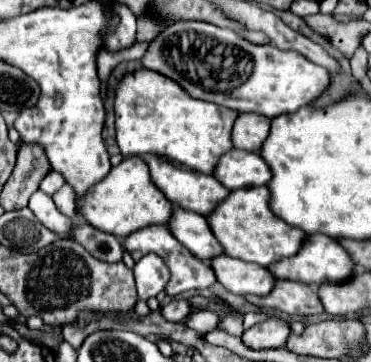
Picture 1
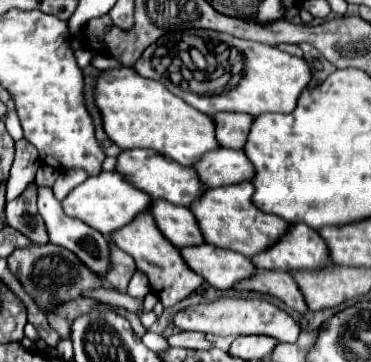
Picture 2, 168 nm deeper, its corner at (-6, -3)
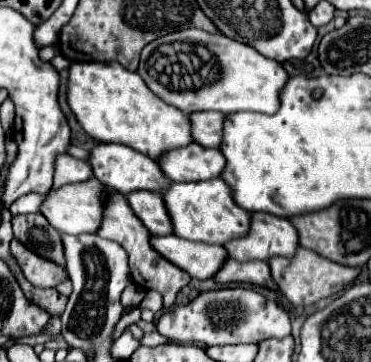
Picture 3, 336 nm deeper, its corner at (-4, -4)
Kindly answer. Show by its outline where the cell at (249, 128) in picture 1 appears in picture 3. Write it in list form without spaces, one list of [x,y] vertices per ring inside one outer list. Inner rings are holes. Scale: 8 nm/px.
[[[217,111],[191,113],[189,123],[193,129],[193,141],[195,143],[199,143],[203,147],[219,147],[223,113],[217,113]]]

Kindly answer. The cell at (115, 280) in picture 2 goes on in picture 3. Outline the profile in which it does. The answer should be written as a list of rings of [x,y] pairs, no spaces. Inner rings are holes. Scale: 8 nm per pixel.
[[[129,285],[129,287],[125,287],[125,291],[121,295],[121,303],[123,303],[123,307],[137,307],[143,301],[143,297],[145,297],[145,291],[141,287]]]

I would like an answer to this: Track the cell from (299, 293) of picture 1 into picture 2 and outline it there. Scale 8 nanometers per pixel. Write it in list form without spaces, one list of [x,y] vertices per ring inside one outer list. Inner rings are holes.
[[[257,272],[253,278],[241,280],[235,284],[235,290],[239,292],[259,292],[259,294],[271,294],[285,302],[289,308],[297,310],[299,314],[309,312],[307,302],[303,294],[299,292],[299,286],[295,284],[295,278],[287,272]]]

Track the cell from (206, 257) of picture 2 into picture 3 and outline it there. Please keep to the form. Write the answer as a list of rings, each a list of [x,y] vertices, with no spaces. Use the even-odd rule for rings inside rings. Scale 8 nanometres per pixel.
[[[151,235],[149,243],[159,255],[195,279],[211,279],[227,259],[227,251],[221,245],[201,245],[177,235]]]

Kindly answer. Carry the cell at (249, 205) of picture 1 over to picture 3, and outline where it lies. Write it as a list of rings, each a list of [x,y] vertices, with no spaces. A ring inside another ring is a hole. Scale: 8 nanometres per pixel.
[[[221,179],[197,183],[171,183],[169,189],[165,189],[163,199],[165,207],[169,209],[169,219],[173,221],[173,235],[177,237],[223,245],[233,237],[247,233],[249,229],[251,213],[247,213],[233,201],[231,189]]]

